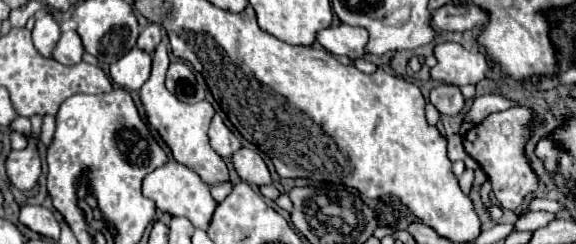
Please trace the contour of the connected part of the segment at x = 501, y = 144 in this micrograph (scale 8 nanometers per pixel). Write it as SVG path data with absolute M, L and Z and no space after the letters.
M521 106L503 110L503 112L495 112L495 114L489 114L479 126L471 128L463 140L465 152L487 174L487 178L491 180L495 198L507 210L517 210L519 204L523 202L523 198L537 190L537 176L529 168L525 154L523 154L525 140L529 138L529 128L527 128L529 120L531 120L531 110L521 108Z

